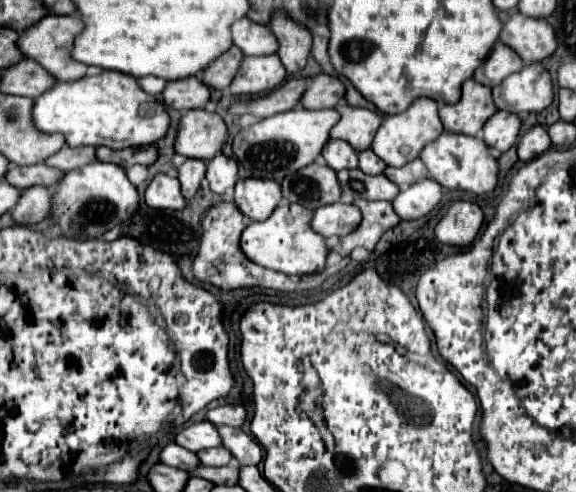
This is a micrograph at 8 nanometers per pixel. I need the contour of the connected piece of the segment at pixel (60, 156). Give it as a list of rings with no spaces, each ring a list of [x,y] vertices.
[[[62,146],[60,152],[56,152],[54,156],[50,156],[48,160],[44,160],[44,164],[58,168],[62,172],[68,172],[72,168],[80,168],[84,164],[94,162],[94,148],[92,146],[80,146],[80,148],[70,148],[70,146]]]

